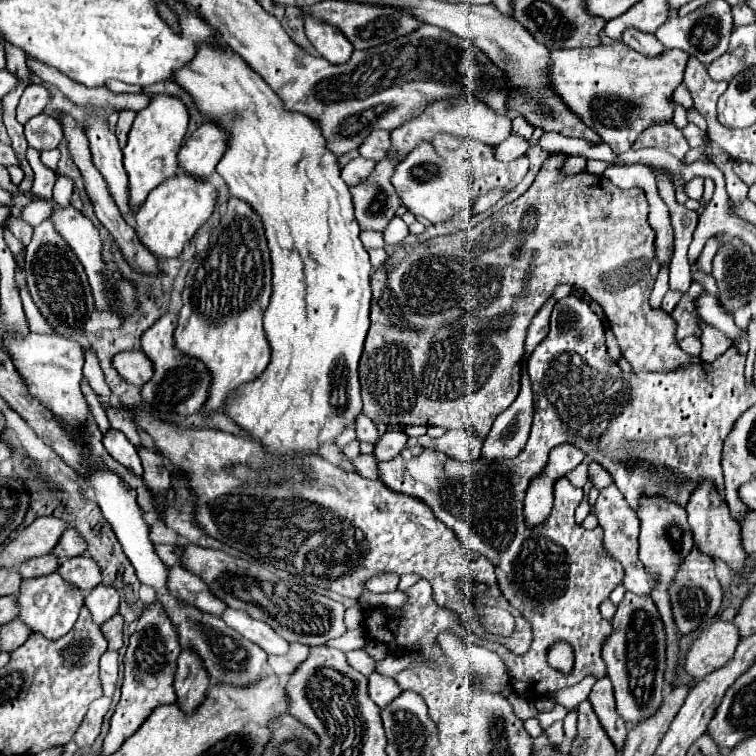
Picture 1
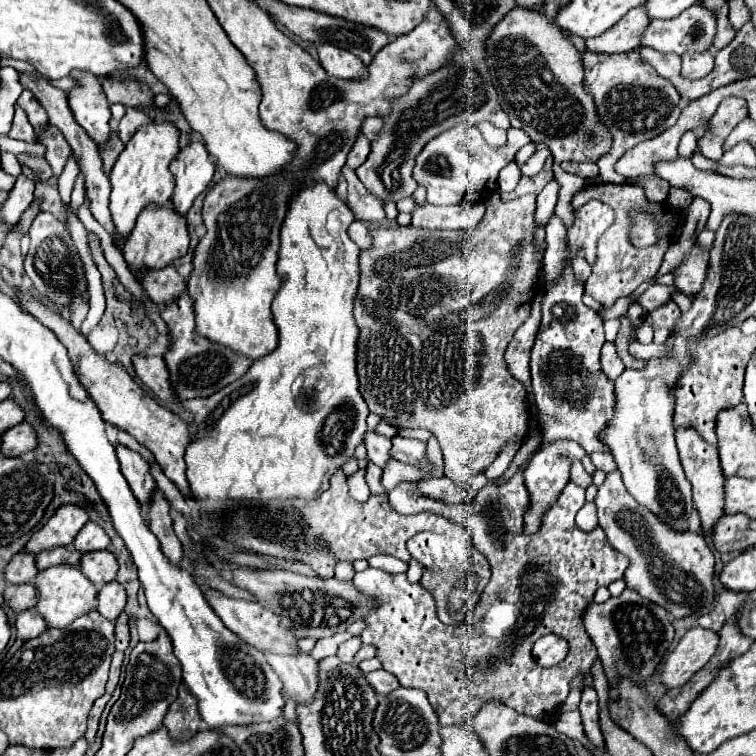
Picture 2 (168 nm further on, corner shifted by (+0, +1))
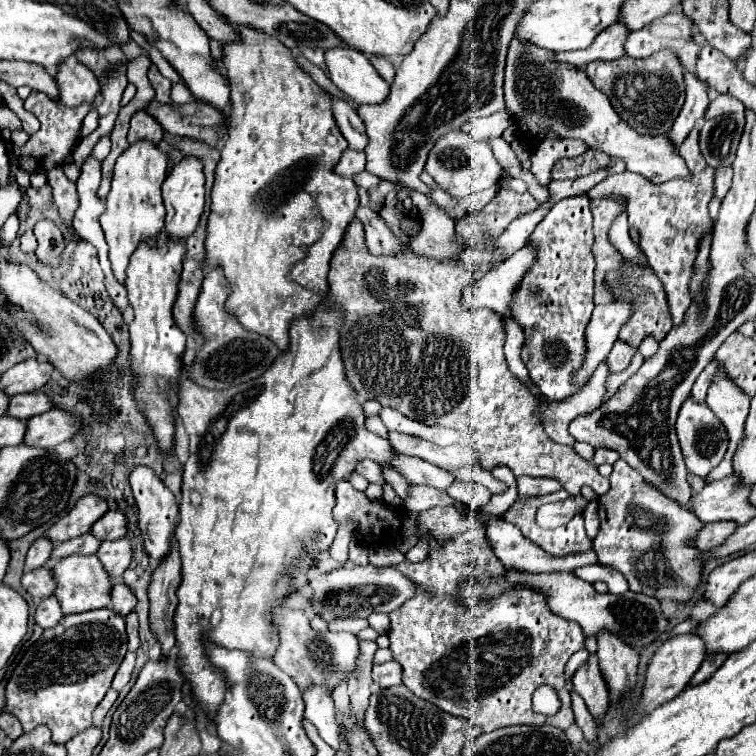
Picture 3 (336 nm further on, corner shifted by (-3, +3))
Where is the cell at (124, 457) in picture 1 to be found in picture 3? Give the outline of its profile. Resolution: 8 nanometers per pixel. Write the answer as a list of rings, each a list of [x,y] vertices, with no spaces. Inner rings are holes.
[[[135,467],[131,471],[131,489],[133,489],[133,497],[135,497],[135,505],[137,505],[137,515],[139,515],[139,529],[145,541],[145,551],[151,559],[155,559],[157,563],[163,561],[169,551],[171,551],[171,541],[173,541],[173,533],[175,533],[175,517],[179,513],[175,495],[163,485],[163,481],[153,473],[153,469],[149,467]]]

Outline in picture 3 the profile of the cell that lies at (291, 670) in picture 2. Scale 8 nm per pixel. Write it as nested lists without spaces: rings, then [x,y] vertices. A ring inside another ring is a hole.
[[[309,687],[307,691],[303,691],[303,699],[305,699],[305,719],[309,719],[317,727],[321,739],[327,745],[339,751],[341,739],[331,695],[323,687]]]

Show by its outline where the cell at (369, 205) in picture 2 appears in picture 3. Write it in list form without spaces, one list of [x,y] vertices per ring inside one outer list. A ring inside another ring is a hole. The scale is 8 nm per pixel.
[[[347,149],[341,161],[337,163],[337,173],[345,177],[353,177],[355,173],[361,173],[361,171],[365,171],[365,153]]]

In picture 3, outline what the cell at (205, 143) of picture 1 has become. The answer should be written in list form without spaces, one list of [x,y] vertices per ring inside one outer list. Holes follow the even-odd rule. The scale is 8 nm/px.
[[[185,157],[175,169],[167,175],[163,183],[163,201],[167,209],[165,217],[165,235],[169,239],[187,239],[193,235],[205,207],[205,175],[203,175],[203,165],[195,157]]]

